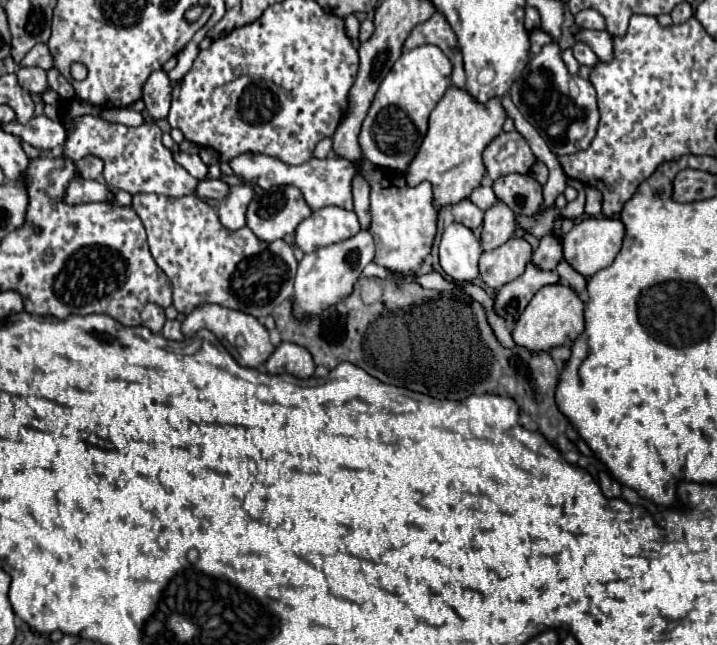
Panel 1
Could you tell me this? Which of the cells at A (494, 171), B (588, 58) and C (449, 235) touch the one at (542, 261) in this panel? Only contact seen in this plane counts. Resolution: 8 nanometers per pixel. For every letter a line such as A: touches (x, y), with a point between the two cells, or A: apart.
A: apart
B: apart
C: apart

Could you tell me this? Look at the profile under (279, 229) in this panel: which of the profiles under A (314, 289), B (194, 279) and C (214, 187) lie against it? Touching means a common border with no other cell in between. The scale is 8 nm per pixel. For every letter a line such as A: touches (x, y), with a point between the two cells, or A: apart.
A: apart
B: touches (258, 237)
C: apart

